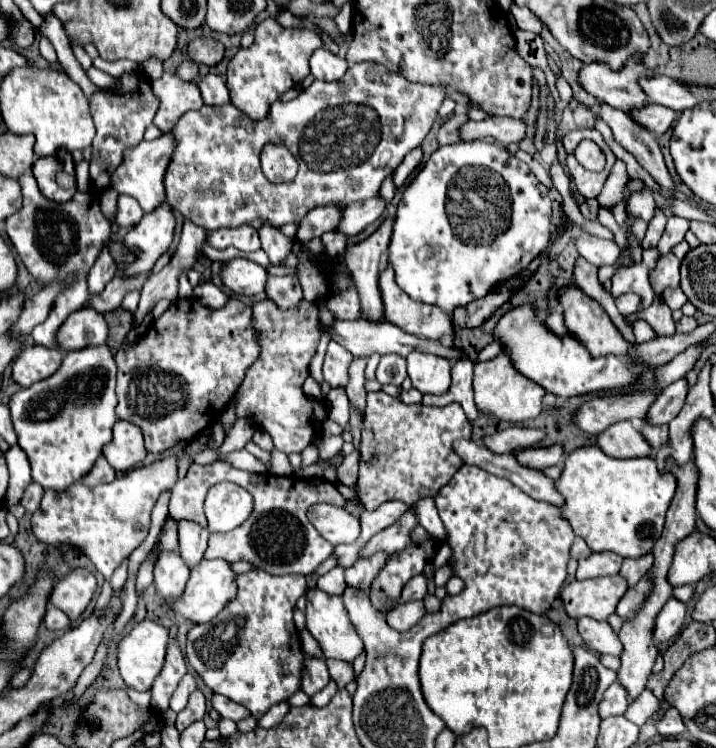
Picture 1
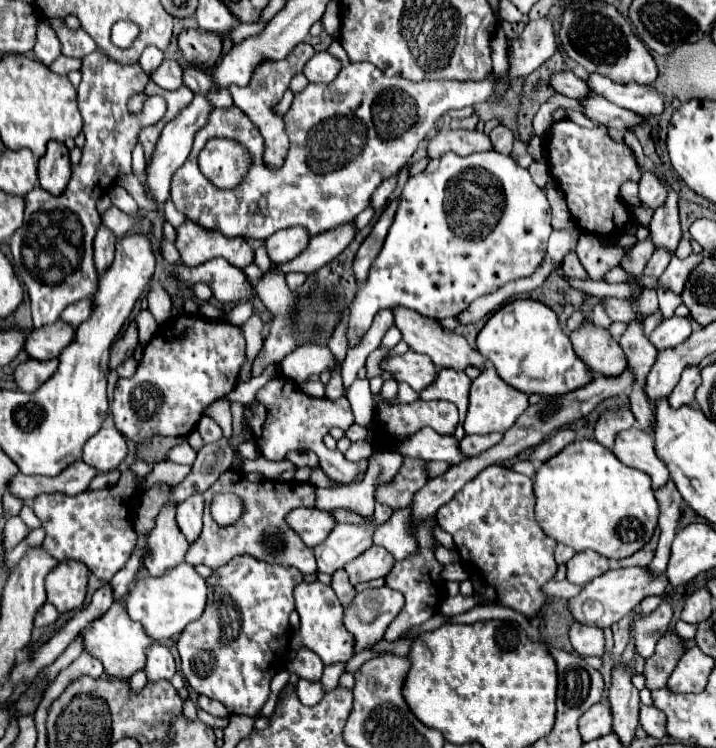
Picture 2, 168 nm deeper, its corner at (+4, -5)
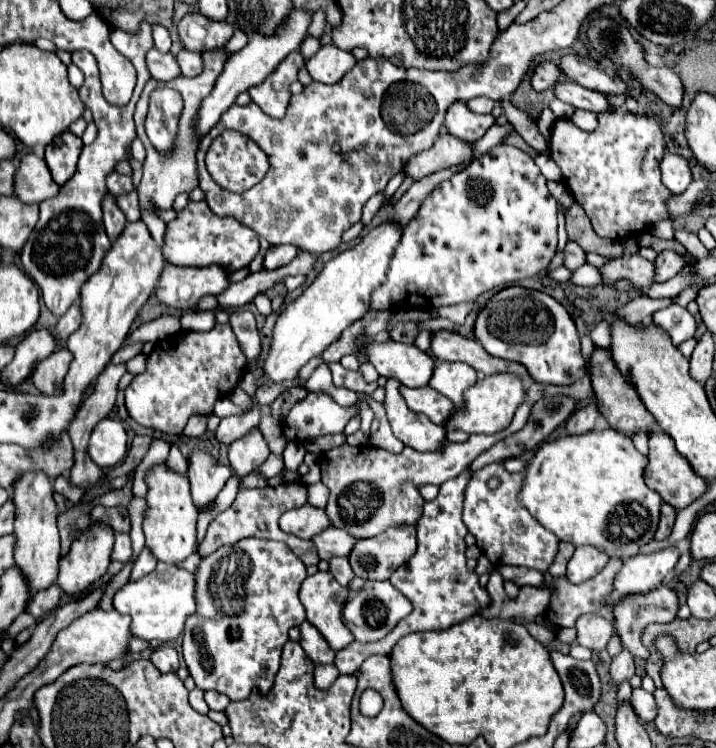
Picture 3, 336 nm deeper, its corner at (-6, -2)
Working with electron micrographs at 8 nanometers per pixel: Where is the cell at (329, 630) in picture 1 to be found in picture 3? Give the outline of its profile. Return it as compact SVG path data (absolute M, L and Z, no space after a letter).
M326 571L306 577L300 587L300 601L306 607L308 621L324 635L334 651L354 641L352 633L342 623L342 607L348 595L350 591Z

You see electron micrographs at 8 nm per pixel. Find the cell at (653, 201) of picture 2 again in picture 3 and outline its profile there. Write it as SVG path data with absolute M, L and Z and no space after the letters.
M666 153L666 157L660 163L660 169L662 169L662 183L672 193L684 193L686 187L692 183L690 165L682 155Z

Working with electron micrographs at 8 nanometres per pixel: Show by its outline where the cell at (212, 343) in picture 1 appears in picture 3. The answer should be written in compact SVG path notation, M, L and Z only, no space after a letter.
M218 323L208 333L180 331L148 355L146 371L136 375L124 391L126 409L136 423L148 429L180 435L190 415L212 413L214 403L236 389L242 371L246 371L246 359L230 325Z

